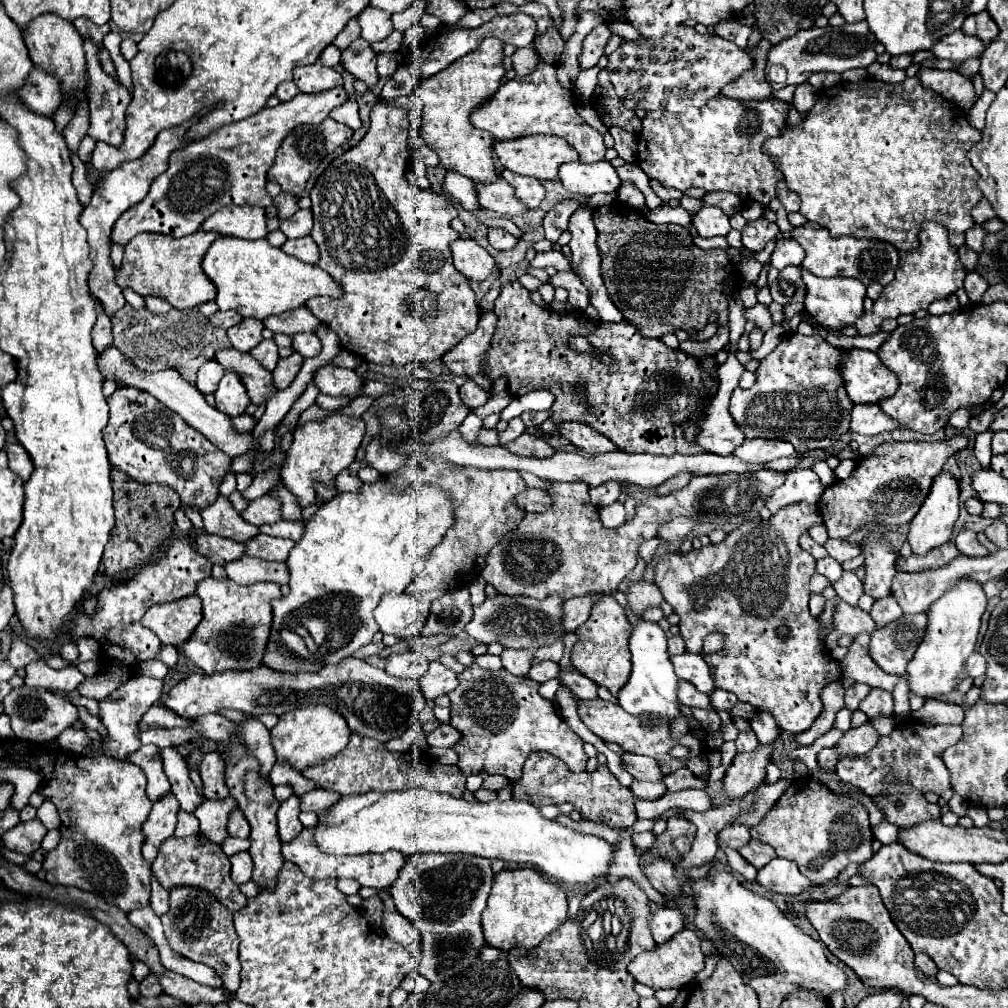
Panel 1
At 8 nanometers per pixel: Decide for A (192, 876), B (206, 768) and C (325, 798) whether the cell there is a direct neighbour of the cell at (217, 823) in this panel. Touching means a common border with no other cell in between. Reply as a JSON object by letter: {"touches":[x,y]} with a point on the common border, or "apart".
{"A":{"touches":[210,839]},"B":{"touches":[217,798]},"C":"apart"}

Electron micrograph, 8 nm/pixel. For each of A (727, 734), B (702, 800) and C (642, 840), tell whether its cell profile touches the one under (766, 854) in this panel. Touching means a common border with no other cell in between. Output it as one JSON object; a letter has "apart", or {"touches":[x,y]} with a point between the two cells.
{"A":"apart","B":"apart","C":"apart"}

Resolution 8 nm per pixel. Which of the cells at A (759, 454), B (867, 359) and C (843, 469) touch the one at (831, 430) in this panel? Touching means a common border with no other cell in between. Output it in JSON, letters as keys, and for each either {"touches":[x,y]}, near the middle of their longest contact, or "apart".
{"A":{"touches":[773,438]},"B":{"touches":[841,380]},"C":"apart"}

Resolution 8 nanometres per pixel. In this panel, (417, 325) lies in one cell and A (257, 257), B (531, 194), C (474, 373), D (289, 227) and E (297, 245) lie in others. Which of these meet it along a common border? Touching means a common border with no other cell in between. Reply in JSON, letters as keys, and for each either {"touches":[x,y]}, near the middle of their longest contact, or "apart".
{"A":{"touches":[333,280]},"B":"apart","C":{"touches":[464,336]},"D":{"touches":[312,221]},"E":{"touches":[317,247]}}

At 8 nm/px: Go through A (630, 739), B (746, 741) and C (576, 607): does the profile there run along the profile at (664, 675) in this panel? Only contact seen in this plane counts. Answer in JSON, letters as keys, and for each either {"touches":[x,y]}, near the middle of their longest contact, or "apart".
{"A":{"touches":[643,713]},"B":"apart","C":"apart"}

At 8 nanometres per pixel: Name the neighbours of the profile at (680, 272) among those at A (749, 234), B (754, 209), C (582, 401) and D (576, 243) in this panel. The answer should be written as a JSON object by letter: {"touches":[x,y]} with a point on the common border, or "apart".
{"A":"apart","B":"apart","C":{"touches":[639,330]},"D":{"touches":[601,269]}}

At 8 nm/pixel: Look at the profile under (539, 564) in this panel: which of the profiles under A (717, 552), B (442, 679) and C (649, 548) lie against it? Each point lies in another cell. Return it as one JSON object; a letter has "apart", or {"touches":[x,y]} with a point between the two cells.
{"A":{"touches":[744,522]},"B":"apart","C":{"touches":[642,543]}}

